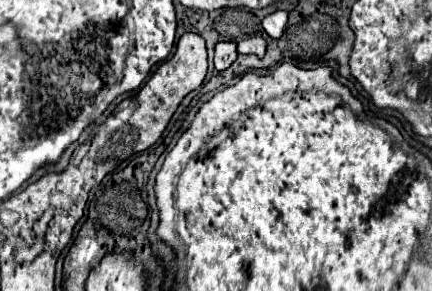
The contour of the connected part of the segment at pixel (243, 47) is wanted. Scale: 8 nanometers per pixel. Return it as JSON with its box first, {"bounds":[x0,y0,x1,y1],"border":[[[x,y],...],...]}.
{"bounds":[238,37,266,57],"border":[[[248,37],[238,43],[238,53],[240,55],[256,55],[262,57],[266,53],[266,41],[264,37]]]}

